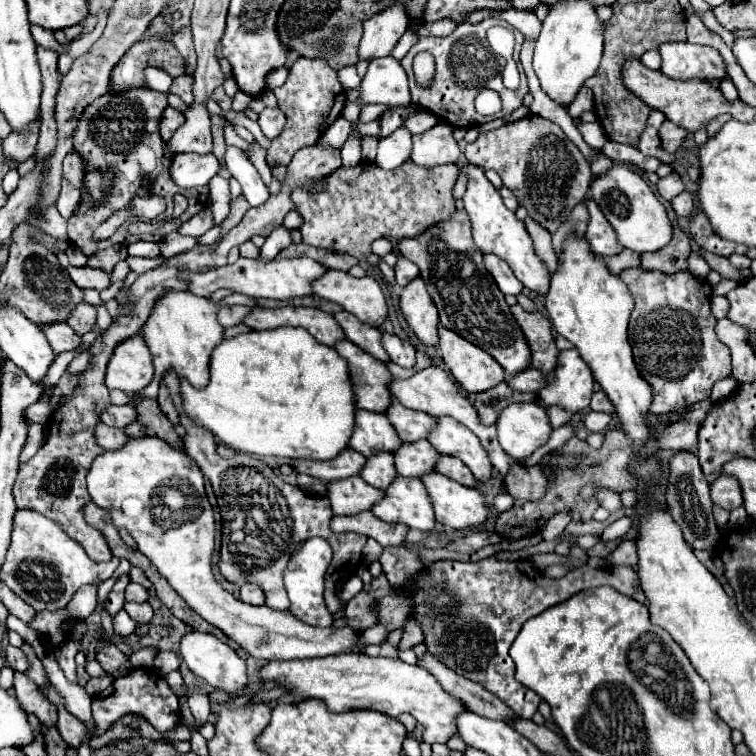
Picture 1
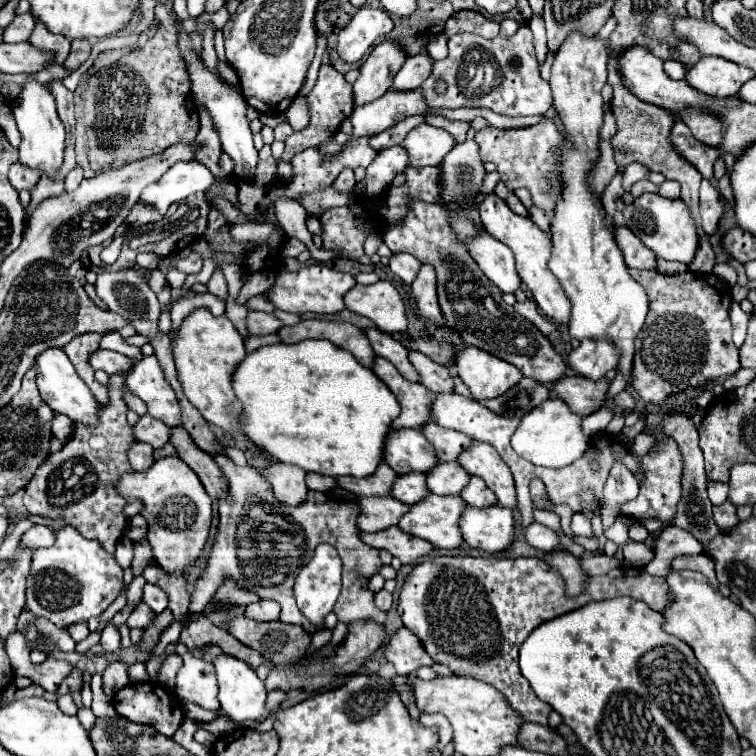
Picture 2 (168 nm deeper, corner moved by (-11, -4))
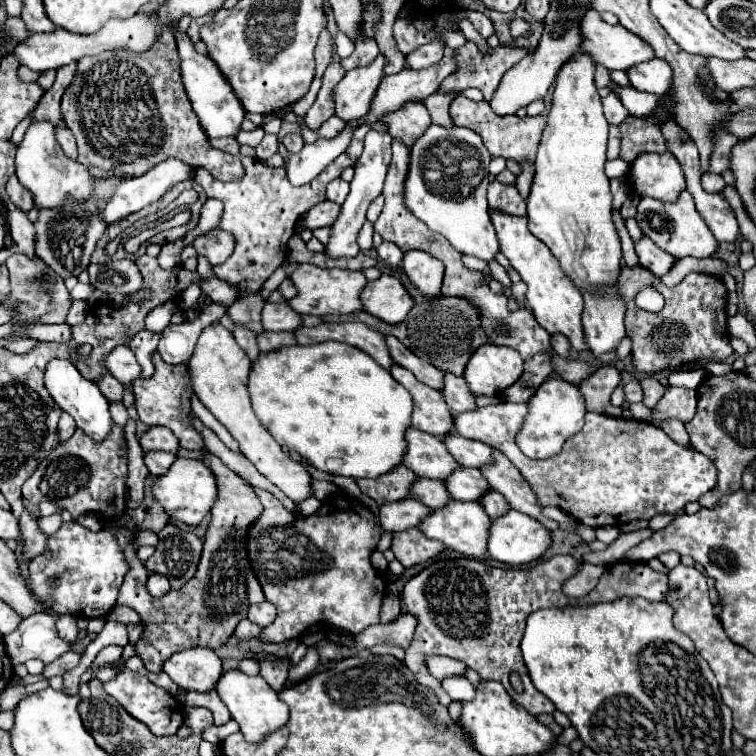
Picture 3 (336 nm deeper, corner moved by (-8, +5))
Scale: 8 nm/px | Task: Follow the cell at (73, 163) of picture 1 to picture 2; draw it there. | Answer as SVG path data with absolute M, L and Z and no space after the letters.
M160 23L156 37L152 37L144 47L138 47L130 55L110 67L100 69L88 81L80 81L76 89L76 159L84 169L84 177L98 171L108 171L120 167L128 161L144 159L164 151L176 143L190 143L198 133L198 111L190 97L188 67L180 49L176 45L176 23Z

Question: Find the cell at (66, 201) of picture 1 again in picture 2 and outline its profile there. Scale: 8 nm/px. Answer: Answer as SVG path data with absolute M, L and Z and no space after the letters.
M76 167L76 169L72 169L70 173L68 173L68 177L66 177L66 191L68 193L72 193L72 191L76 191L78 187L80 187L80 181L82 181L84 177L82 177L82 169L80 167Z

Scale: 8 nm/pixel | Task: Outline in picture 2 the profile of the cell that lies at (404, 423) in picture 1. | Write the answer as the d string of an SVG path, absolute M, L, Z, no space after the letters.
M434 421L424 423L420 427L420 431L434 445L436 457L440 461L456 461L458 455L460 455L460 451L470 445L470 437L466 437L464 433L456 433L452 429L442 429Z

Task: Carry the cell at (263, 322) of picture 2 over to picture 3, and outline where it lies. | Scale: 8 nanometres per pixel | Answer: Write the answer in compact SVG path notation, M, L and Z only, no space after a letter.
M267 302L261 316L263 316L263 328L273 332L295 332L297 328L303 326L301 314L293 312L293 308L289 308L287 302L277 304Z

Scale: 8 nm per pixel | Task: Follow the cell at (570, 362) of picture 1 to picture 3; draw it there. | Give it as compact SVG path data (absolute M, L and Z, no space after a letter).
M581 292L585 300L583 310L583 328L589 350L595 356L601 356L613 350L623 338L623 316L625 304L613 296L613 292L605 292L605 296L593 296L593 292Z

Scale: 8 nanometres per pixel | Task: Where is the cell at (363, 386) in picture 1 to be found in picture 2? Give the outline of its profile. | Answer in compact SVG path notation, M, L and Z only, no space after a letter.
M376 357L372 371L378 379L386 383L386 387L396 395L396 401L400 403L400 415L392 421L394 429L410 427L418 429L426 421L430 421L430 405L434 401L434 393L428 391L420 383L412 383L404 379L396 367L392 367L386 359Z

